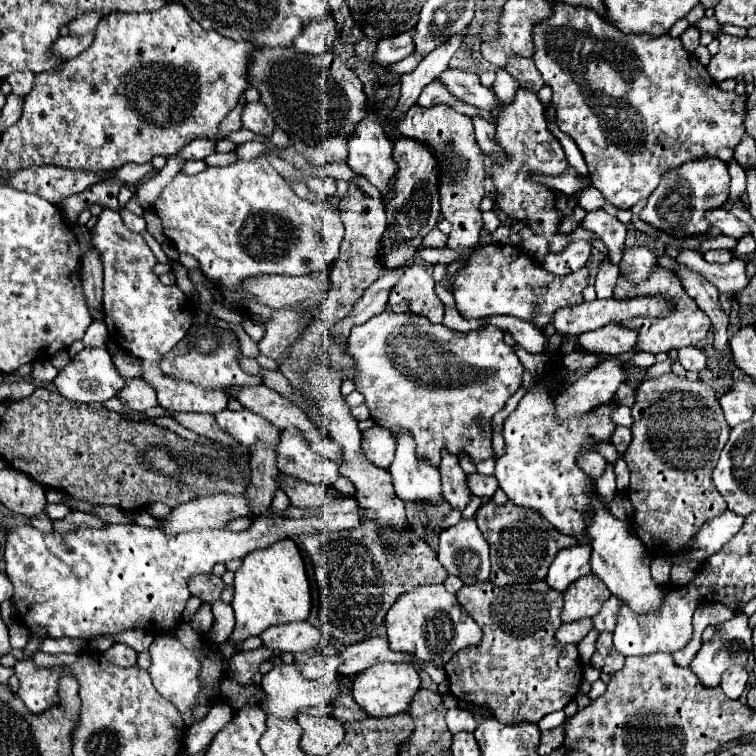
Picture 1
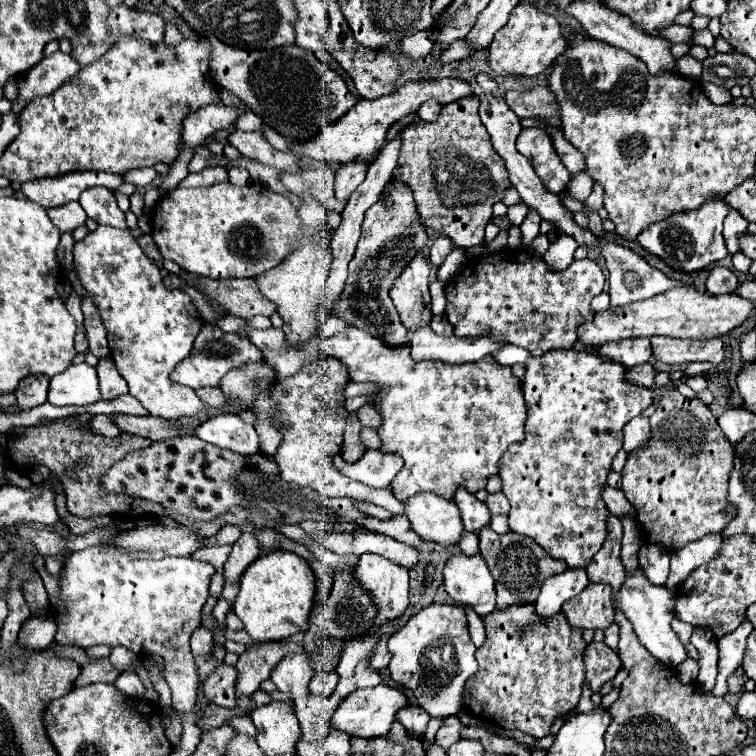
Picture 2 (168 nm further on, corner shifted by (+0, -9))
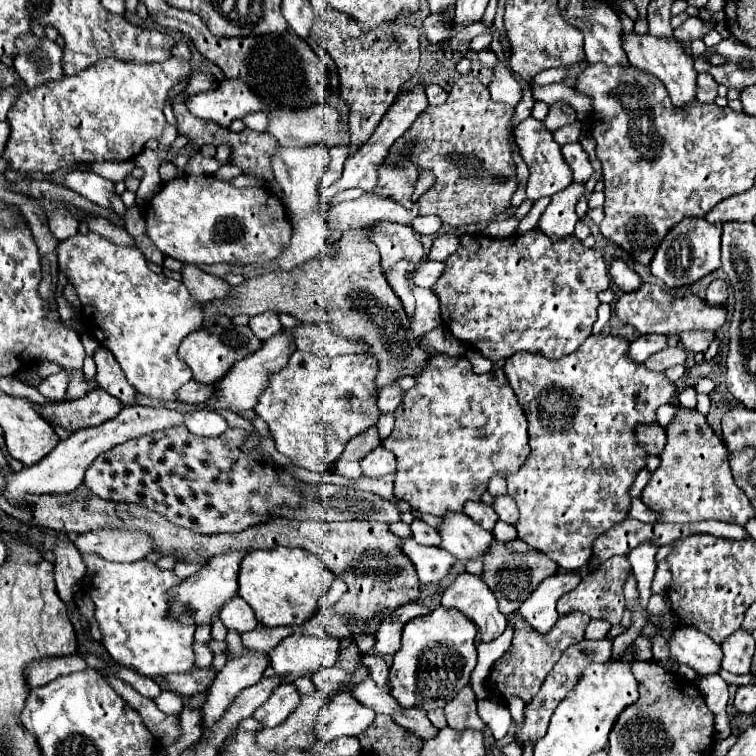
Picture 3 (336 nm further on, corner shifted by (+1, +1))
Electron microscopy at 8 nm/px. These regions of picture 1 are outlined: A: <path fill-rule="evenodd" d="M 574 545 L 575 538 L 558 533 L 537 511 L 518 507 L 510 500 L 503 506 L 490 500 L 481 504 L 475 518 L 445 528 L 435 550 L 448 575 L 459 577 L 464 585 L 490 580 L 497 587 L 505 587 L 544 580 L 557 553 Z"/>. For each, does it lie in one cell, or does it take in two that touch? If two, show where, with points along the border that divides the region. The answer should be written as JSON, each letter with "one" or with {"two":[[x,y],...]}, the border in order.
{"A":{"two":[[475,518],[476,526],[489,547],[490,579]]}}

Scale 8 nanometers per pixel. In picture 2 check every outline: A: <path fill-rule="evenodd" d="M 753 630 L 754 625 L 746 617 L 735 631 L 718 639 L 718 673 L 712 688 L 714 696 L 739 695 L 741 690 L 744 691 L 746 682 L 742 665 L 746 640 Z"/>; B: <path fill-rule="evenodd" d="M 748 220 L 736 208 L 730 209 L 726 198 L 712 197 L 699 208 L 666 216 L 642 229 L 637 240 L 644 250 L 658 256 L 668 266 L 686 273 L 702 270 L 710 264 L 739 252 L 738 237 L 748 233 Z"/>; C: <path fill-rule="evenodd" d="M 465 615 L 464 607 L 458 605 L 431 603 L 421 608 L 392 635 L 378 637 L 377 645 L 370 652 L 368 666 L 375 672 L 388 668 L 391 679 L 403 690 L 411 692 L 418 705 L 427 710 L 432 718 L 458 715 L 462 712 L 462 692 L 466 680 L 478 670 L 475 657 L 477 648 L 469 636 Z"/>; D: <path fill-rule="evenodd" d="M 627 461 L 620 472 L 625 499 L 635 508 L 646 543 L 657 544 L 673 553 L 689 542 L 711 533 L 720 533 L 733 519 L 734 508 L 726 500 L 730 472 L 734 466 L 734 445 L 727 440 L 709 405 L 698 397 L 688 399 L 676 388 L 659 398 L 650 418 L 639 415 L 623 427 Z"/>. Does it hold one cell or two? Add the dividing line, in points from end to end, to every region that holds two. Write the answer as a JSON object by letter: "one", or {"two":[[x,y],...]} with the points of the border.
{"A":{"two":[[741,667],[728,677],[728,692]]},"B":{"two":[[730,209],[723,219],[722,228],[726,248],[729,253]]},"C":{"two":[[390,635],[387,638],[387,649],[390,654],[388,667]]},"D":{"two":[[648,418],[649,436],[647,440],[643,445],[634,447],[628,453]]}}

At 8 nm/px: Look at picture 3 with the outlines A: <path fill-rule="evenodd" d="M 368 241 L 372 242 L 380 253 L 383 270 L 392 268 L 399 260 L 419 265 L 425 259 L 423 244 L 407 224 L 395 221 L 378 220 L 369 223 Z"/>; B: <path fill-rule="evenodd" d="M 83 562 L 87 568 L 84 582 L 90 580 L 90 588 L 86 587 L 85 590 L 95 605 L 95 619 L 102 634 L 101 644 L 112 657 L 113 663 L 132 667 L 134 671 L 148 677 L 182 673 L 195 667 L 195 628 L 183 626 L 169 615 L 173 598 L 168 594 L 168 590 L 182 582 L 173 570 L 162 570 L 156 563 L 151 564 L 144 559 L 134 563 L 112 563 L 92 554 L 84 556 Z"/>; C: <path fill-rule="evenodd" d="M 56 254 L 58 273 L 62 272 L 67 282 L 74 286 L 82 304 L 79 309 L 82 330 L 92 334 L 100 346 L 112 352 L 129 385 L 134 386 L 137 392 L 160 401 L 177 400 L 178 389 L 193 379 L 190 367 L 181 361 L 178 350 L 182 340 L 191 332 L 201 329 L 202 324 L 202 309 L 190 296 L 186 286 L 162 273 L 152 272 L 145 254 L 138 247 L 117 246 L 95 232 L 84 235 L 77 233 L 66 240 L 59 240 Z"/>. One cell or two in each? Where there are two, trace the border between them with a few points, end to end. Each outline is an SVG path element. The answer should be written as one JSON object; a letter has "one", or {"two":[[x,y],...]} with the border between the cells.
{"A":"one","B":"one","C":"one"}

